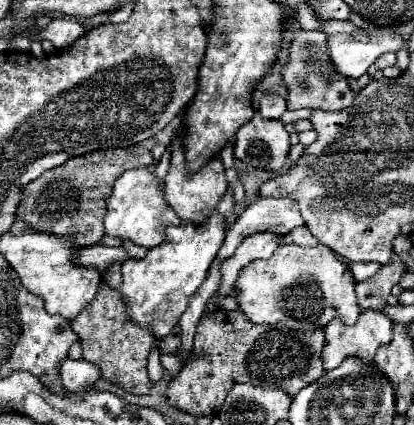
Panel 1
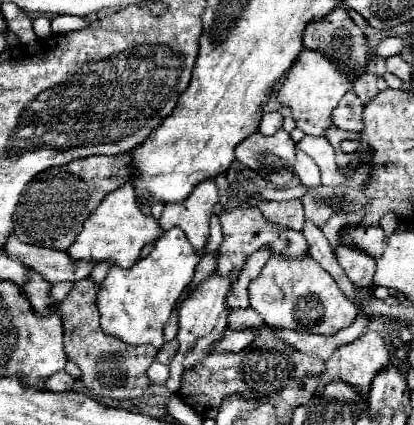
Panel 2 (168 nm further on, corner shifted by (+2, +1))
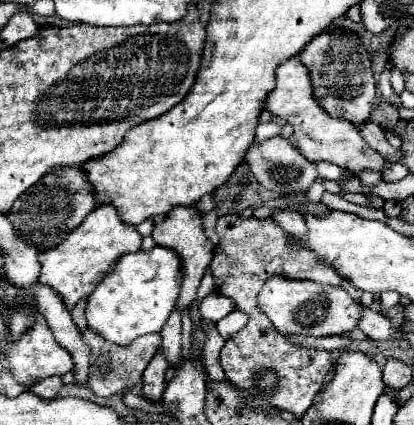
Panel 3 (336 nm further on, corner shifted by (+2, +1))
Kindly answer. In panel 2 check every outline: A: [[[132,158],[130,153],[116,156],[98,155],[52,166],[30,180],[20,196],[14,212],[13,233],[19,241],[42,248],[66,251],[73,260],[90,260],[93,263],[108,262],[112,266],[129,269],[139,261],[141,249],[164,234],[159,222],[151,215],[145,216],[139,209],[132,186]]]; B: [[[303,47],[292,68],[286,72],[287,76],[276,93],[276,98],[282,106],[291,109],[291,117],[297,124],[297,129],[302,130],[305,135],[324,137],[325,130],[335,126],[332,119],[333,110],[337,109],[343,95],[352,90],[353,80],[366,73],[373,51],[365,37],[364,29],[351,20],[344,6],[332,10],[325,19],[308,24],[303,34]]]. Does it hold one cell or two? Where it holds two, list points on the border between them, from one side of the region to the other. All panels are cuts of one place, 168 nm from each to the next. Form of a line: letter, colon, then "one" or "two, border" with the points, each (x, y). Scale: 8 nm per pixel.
A: two, border (130, 181), (113, 189), (100, 202), (83, 222), (80, 231), (66, 250)
B: two, border (304, 49), (313, 49), (323, 53), (353, 79)

